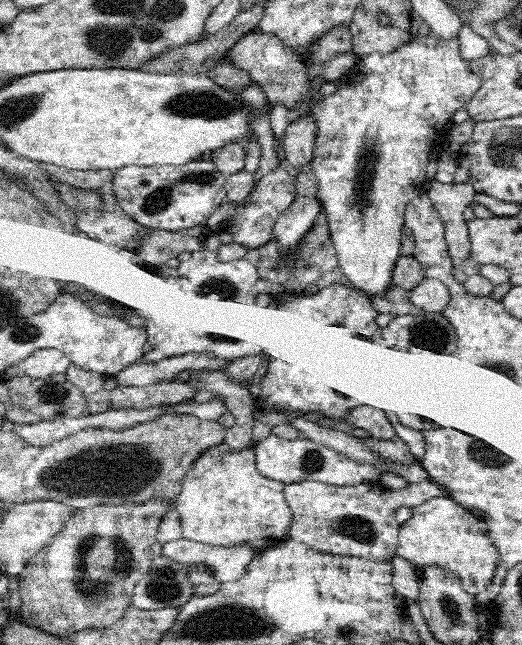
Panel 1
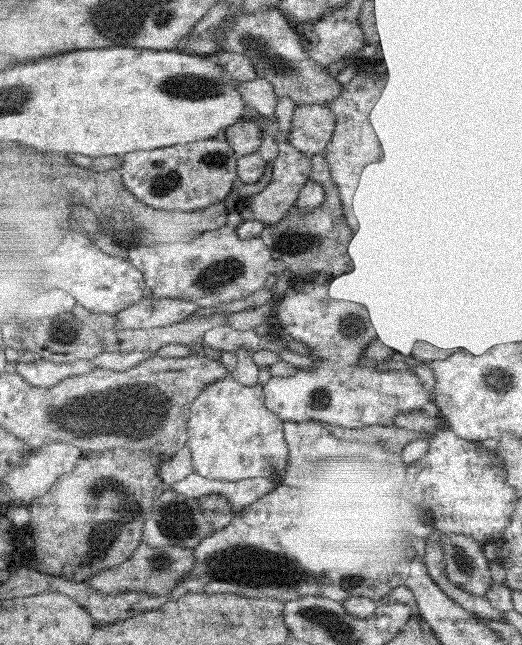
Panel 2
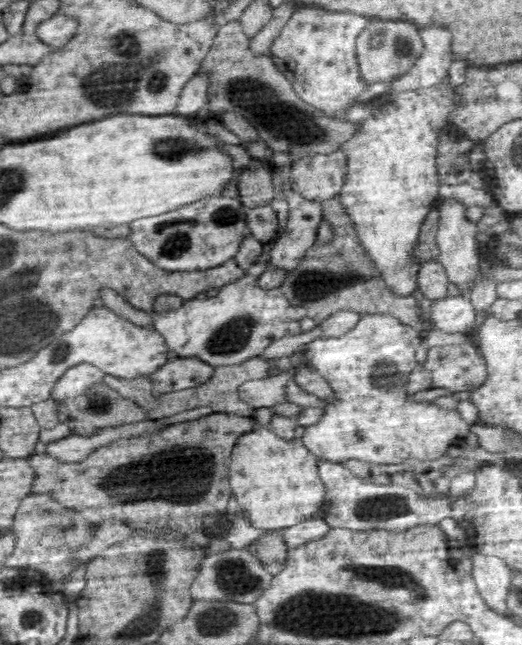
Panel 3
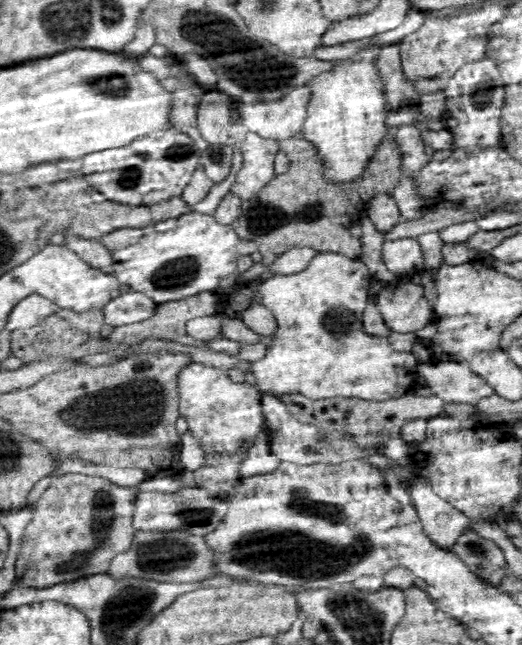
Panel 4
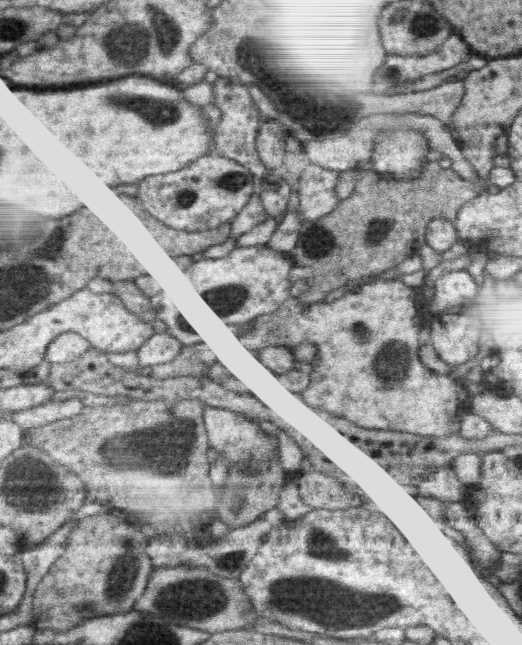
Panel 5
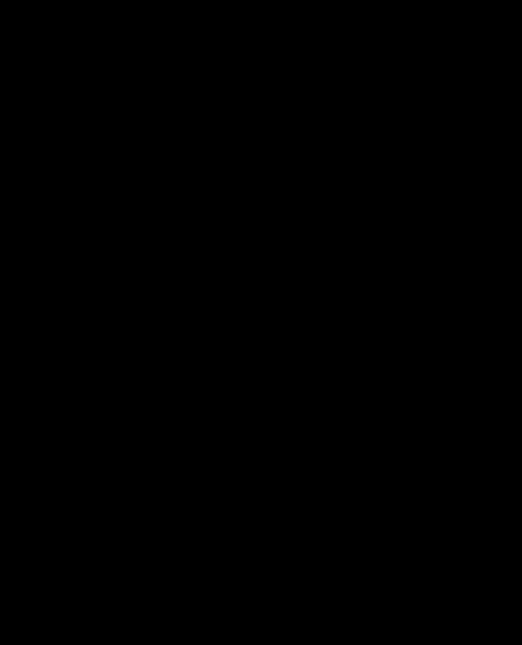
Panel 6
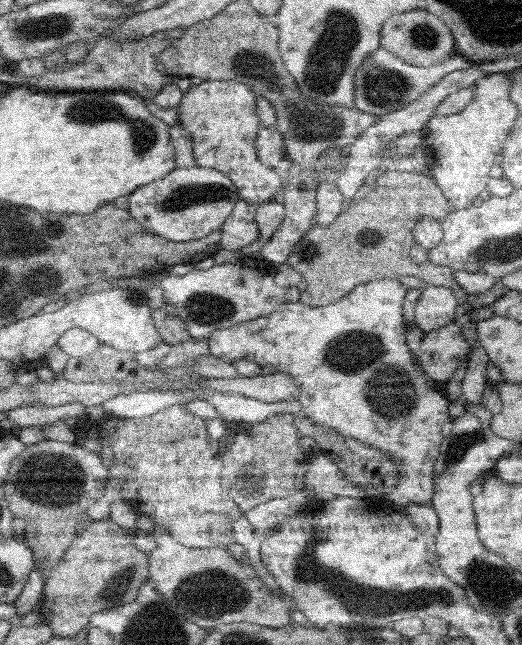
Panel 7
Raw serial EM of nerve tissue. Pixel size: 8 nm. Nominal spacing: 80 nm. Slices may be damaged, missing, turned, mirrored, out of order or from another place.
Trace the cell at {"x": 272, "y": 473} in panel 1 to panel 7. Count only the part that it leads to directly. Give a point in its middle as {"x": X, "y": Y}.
{"x": 355, "y": 374}

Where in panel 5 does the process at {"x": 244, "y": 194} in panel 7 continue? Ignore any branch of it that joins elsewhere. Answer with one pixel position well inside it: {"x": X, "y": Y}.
{"x": 235, "y": 138}

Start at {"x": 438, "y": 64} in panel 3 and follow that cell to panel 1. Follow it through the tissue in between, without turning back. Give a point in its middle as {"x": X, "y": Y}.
{"x": 444, "y": 22}

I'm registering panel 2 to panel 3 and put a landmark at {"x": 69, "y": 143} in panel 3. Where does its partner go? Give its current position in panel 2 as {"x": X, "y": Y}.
{"x": 68, "y": 71}

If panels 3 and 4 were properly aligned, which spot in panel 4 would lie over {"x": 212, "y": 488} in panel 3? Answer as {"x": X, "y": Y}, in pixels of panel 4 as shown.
{"x": 159, "y": 421}

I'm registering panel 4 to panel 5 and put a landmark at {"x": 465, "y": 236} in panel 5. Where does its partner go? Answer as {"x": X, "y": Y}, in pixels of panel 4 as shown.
{"x": 408, "y": 205}

